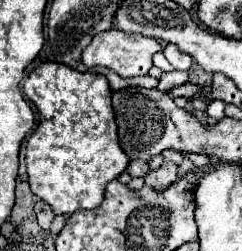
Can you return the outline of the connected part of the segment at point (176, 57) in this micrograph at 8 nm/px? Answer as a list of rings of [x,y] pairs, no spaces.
[[[167,45],[165,49],[163,49],[163,53],[165,53],[165,57],[167,57],[167,61],[175,67],[175,69],[189,69],[191,67],[191,57],[187,55],[187,53],[181,53],[175,45]]]

